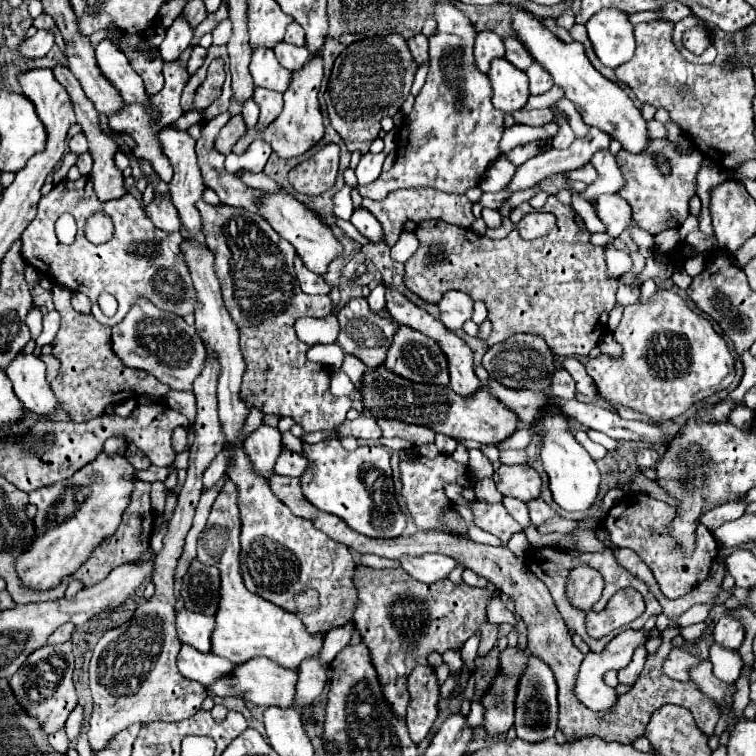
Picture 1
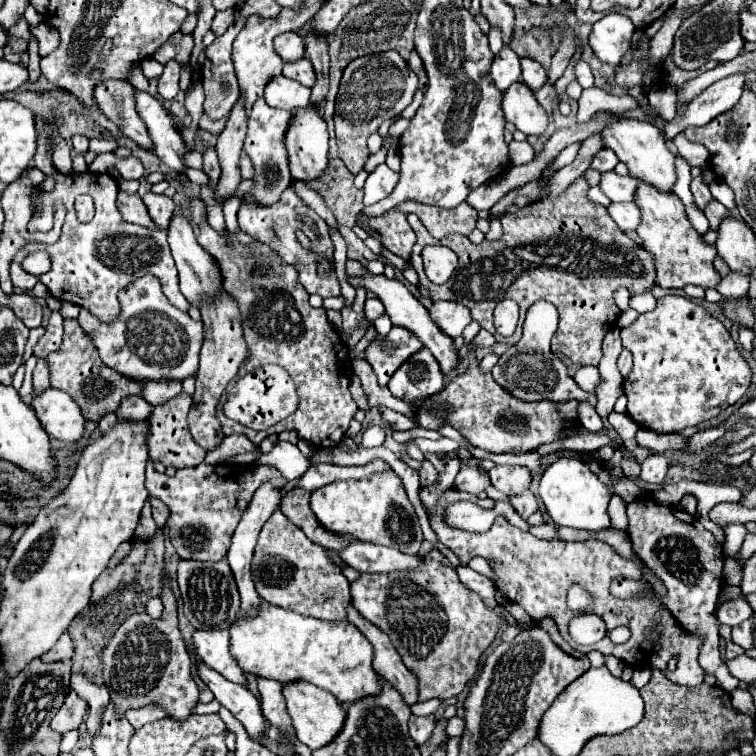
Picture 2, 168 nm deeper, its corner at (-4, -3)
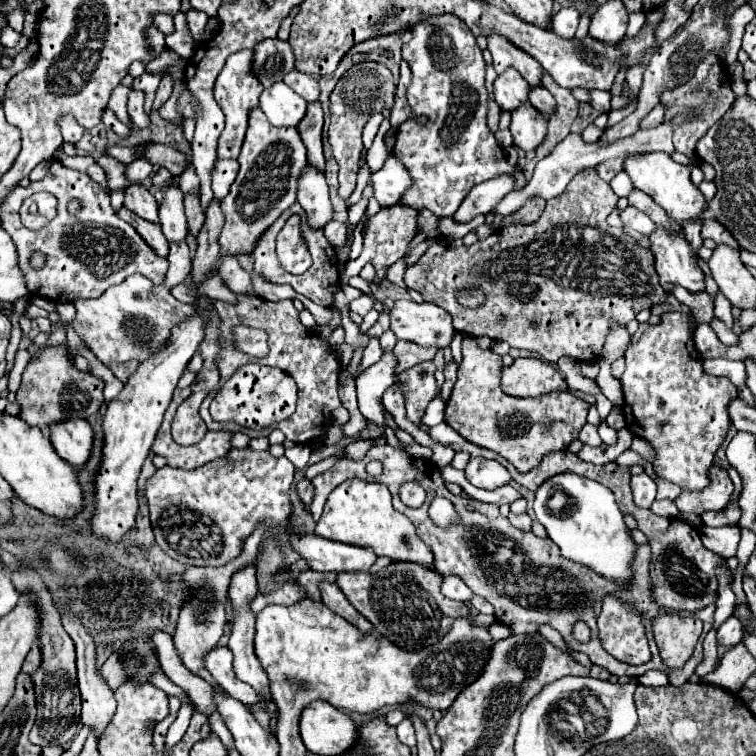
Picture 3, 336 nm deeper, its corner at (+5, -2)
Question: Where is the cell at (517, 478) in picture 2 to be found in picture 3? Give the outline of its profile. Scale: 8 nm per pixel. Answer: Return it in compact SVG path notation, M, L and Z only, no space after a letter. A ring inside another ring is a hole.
M470 457L464 475L472 485L480 489L496 489L510 483L512 479L510 473L500 463L482 457Z

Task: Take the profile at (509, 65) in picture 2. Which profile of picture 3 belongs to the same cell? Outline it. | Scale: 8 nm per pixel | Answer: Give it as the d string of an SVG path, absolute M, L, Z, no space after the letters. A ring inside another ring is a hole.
M512 69L494 81L496 103L502 107L502 111L514 111L520 105L528 103L528 93L530 85L526 85L526 81L522 81L522 77L518 77L518 73Z

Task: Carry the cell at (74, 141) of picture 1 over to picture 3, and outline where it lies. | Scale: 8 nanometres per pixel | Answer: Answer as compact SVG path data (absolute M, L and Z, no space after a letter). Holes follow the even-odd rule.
M62 115L62 117L58 119L58 127L62 129L64 141L68 141L68 143L78 143L78 141L82 139L84 127L80 127L78 121L76 121L72 115Z

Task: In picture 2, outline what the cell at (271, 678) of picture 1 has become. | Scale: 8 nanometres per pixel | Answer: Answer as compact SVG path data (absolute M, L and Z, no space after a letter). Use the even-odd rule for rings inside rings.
M295 680L295 682L283 684L283 696L285 696L287 712L293 720L295 730L297 730L299 742L307 744L311 750L317 750L317 748L325 746L325 742L331 742L331 738L335 738L335 734L339 734L339 730L343 726L345 710L341 708L339 700L331 692L321 690L313 684L307 684L307 682Z

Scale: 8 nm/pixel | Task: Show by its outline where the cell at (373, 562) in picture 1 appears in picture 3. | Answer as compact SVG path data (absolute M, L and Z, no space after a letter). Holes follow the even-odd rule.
M306 569L306 571L302 571L298 577L296 577L296 581L304 587L304 589L308 589L308 593L312 595L312 599L318 595L318 583L320 581L334 581L336 579L336 573L314 573L312 569Z

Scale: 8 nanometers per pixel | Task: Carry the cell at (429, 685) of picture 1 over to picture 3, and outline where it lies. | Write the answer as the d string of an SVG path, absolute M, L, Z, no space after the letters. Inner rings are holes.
M404 719L404 721L396 727L396 731L398 731L398 739L400 739L404 745L408 745L408 747L414 747L414 745L416 745L416 735L414 735L414 727L412 727L410 719Z

